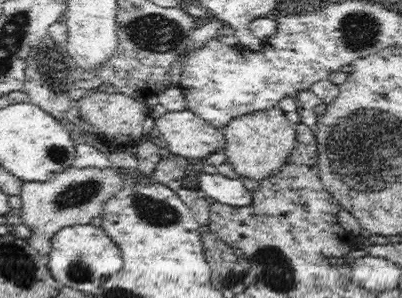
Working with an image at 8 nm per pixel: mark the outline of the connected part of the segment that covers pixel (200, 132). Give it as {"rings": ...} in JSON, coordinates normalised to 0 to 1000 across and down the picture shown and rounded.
{"rings":[[[478,369],[415,376],[383,403],[398,453],[418,483],[418,510],[460,530],[510,530],[560,497],[560,453],[550,430],[525,419],[505,393],[485,383]]]}

